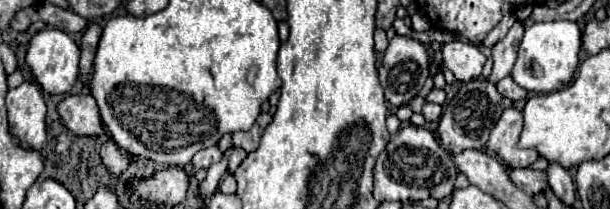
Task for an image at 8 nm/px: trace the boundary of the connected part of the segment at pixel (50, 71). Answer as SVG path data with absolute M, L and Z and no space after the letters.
M45 28L31 38L25 62L31 66L31 72L41 84L45 94L67 94L77 82L79 54L81 54L81 48L75 44L75 40L67 32L57 28Z

